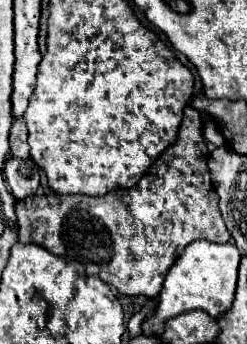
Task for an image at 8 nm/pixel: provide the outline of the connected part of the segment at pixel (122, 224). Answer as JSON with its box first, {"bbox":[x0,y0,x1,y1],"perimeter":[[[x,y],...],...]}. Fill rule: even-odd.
{"bbox":[17,106,231,298],"perimeter":[[[193,106],[185,108],[177,140],[171,144],[131,188],[117,188],[105,196],[85,196],[85,194],[47,194],[47,196],[29,196],[17,202],[17,222],[19,222],[19,242],[21,244],[39,244],[51,254],[77,260],[85,266],[87,274],[99,276],[109,286],[115,286],[119,294],[127,296],[147,296],[157,298],[163,288],[163,278],[167,270],[175,264],[183,248],[193,240],[209,242],[229,242],[231,234],[221,218],[219,200],[213,198],[213,182],[207,168],[207,142],[203,138],[201,116]]]}

